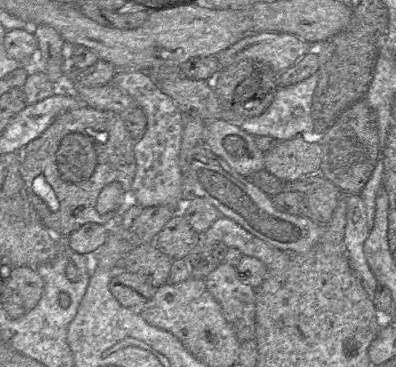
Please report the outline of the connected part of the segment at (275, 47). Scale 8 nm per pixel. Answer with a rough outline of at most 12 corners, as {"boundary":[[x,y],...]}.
{"boundary":[[288,33],[244,37],[215,56],[220,69],[243,60],[280,74],[312,44]]}

